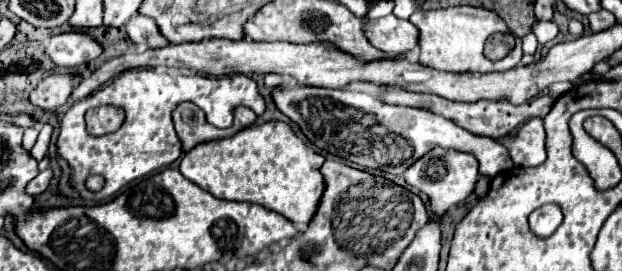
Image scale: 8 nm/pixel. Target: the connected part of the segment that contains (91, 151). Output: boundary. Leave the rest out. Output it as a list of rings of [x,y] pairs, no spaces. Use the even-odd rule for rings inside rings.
[[[129,69],[97,93],[81,99],[81,103],[73,103],[61,119],[57,151],[69,163],[71,185],[73,189],[77,189],[81,199],[107,201],[130,183],[161,171],[163,167],[169,167],[175,159],[179,159],[182,145],[173,129],[171,113],[181,101],[199,103],[199,107],[207,115],[207,121],[215,127],[229,127],[233,123],[235,107],[249,107],[257,115],[265,113],[265,99],[259,95],[257,83],[247,75],[227,75],[211,79],[203,75],[173,77],[169,73],[159,73],[153,69]],[[99,105],[121,107],[125,111],[125,121],[115,133],[107,133],[101,137],[85,135],[83,113]],[[89,175],[105,175],[105,187],[97,193],[87,191],[85,179]]]

